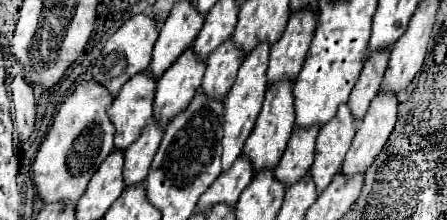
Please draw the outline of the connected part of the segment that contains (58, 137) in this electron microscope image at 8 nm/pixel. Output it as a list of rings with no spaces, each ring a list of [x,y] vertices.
[[[89,79],[81,81],[59,107],[59,113],[55,115],[33,163],[33,181],[43,203],[77,203],[99,163],[103,163],[103,159],[113,151],[115,125],[107,115],[107,107],[111,107],[111,103],[113,95],[109,89],[103,83]]]

